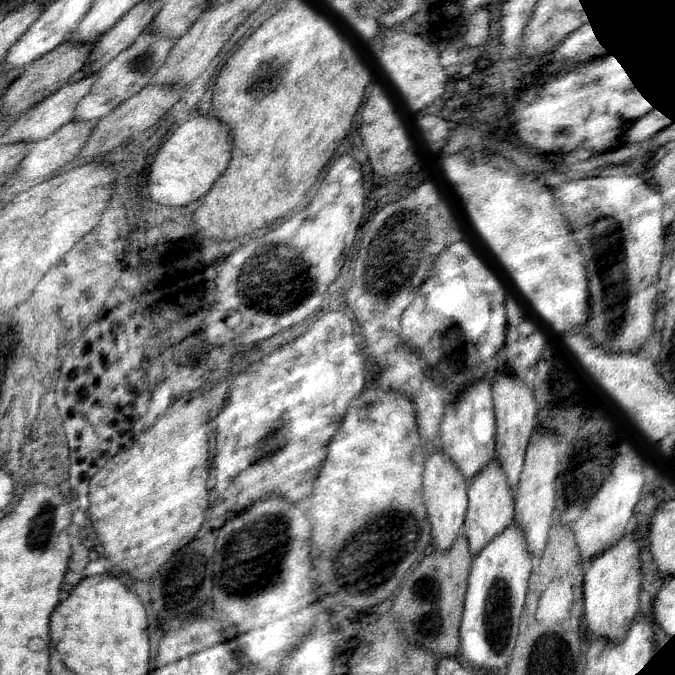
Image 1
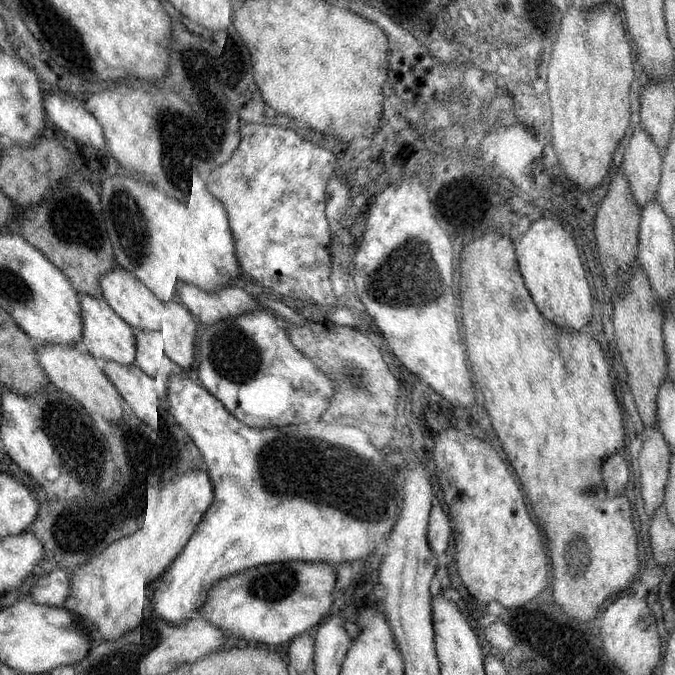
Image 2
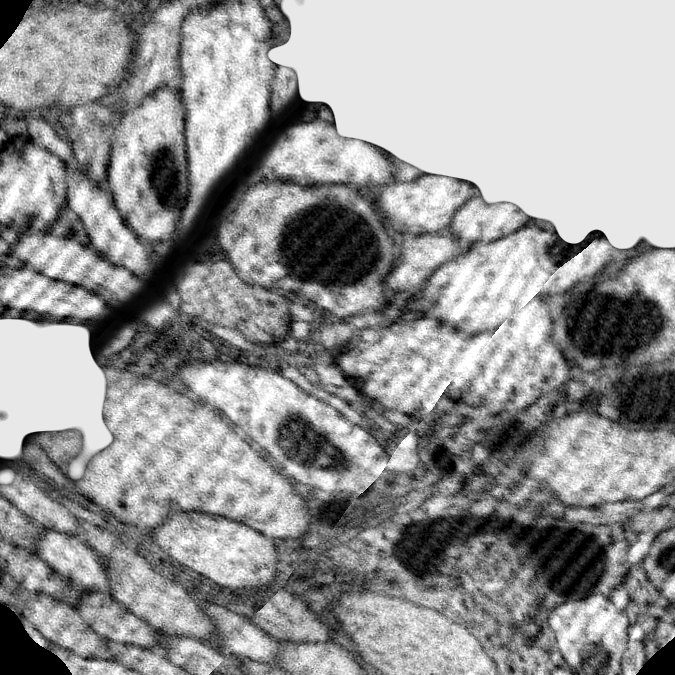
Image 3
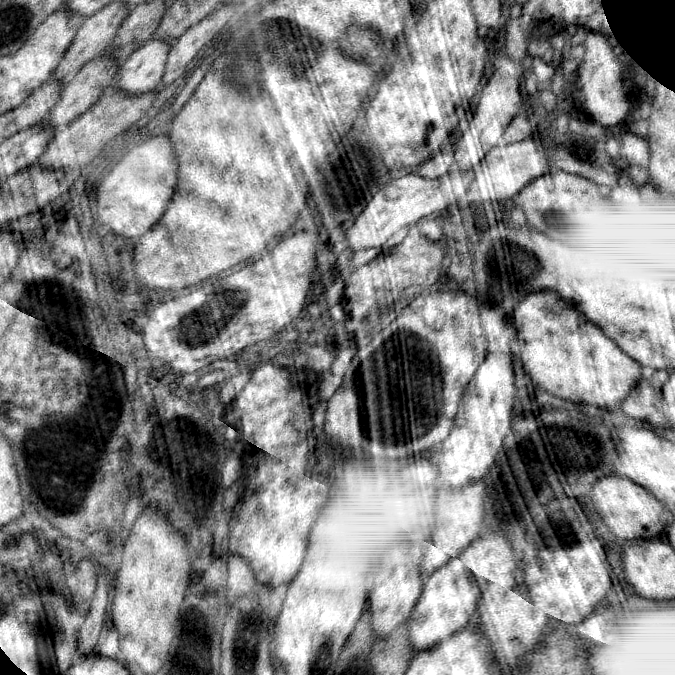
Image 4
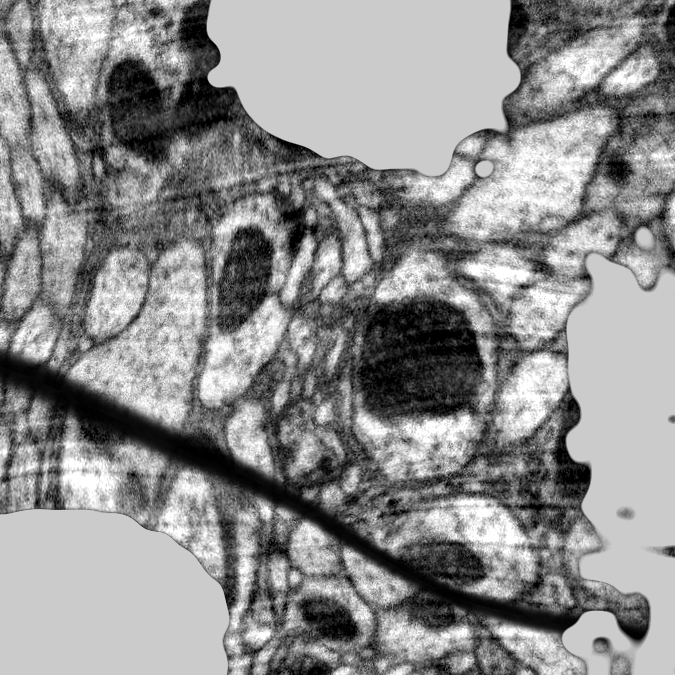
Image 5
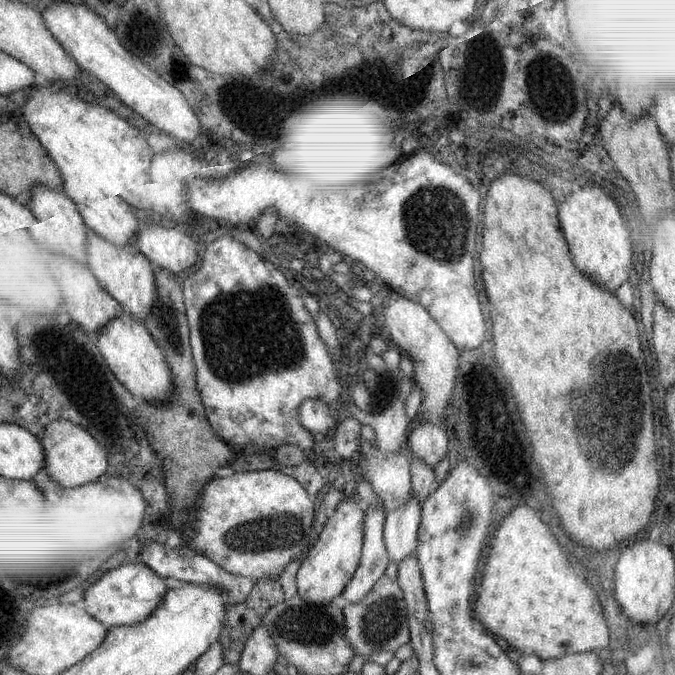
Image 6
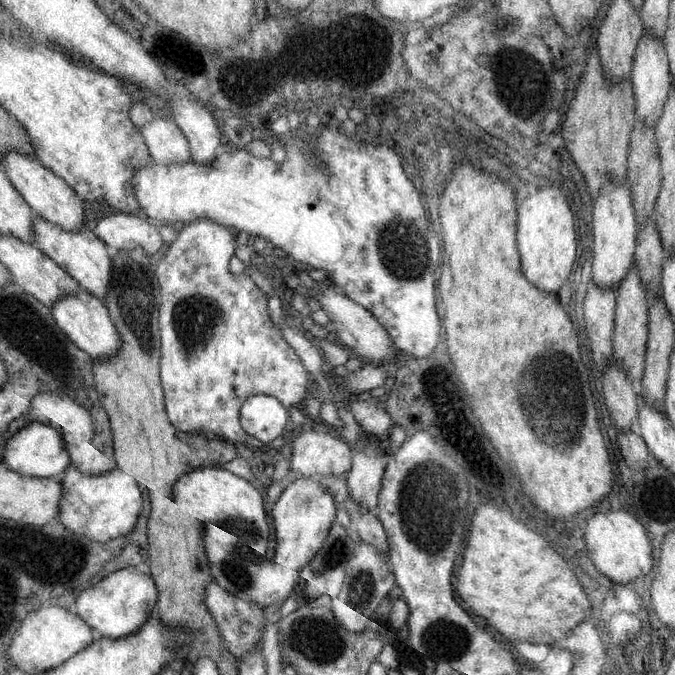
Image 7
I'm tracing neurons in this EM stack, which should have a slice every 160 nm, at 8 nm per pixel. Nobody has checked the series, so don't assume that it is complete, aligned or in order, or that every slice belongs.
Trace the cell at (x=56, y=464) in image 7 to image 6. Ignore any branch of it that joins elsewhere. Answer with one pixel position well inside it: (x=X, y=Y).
(x=12, y=452)

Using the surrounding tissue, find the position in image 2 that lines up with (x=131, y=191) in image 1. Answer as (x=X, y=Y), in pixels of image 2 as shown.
(x=558, y=219)

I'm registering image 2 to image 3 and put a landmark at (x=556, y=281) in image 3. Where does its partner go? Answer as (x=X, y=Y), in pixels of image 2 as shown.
(x=174, y=206)

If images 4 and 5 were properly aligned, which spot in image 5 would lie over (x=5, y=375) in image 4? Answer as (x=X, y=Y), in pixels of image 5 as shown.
(x=151, y=24)

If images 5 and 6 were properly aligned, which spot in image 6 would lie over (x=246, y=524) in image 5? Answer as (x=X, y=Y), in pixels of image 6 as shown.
(x=448, y=538)

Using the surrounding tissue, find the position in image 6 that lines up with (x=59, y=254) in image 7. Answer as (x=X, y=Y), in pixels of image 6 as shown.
(x=89, y=251)

